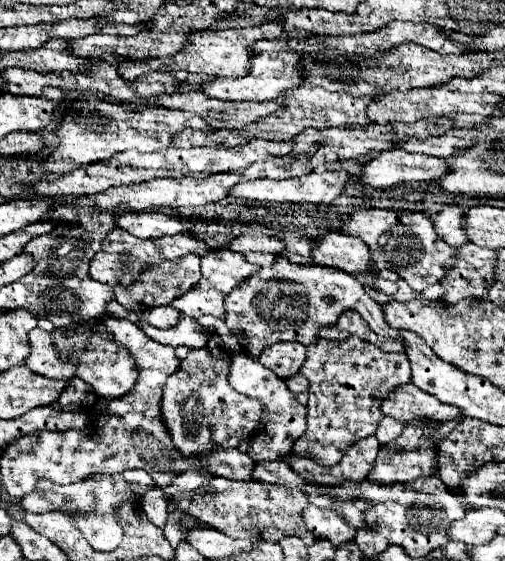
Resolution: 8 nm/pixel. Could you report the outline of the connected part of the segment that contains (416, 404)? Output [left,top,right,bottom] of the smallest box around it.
[381,383,463,423]

